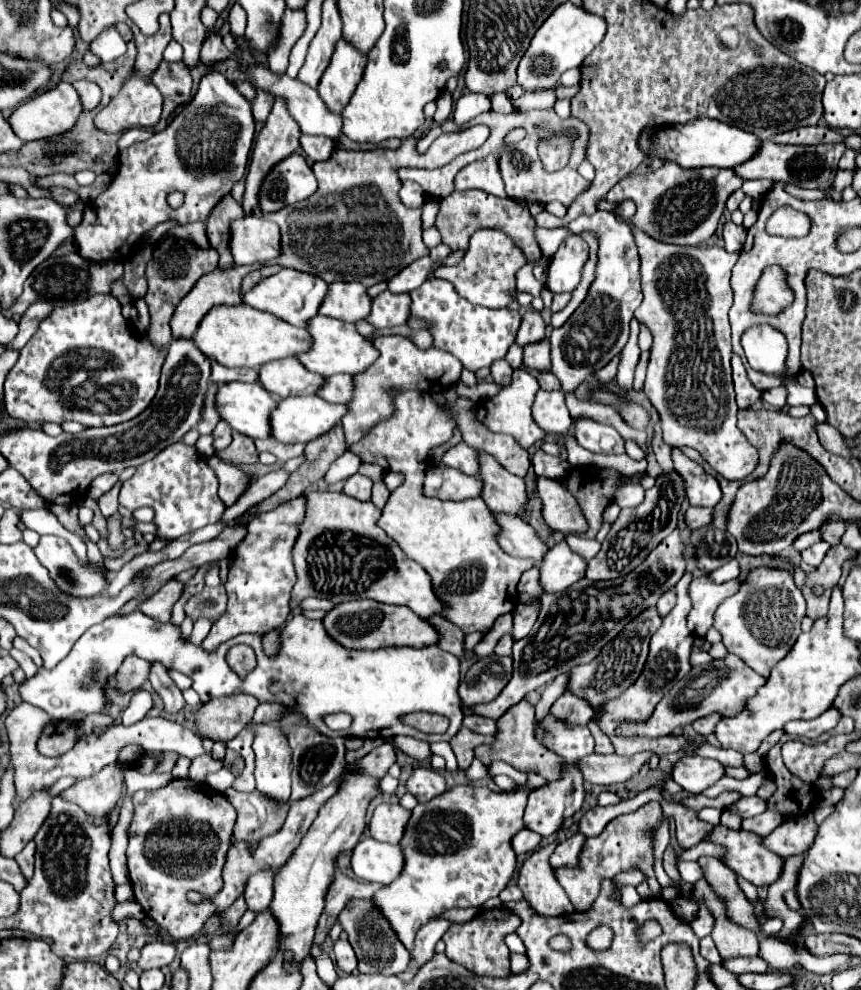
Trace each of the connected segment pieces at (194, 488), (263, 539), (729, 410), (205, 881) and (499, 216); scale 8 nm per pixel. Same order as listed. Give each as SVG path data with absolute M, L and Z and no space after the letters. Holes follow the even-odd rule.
M173 443L165 447L155 459L143 463L135 475L123 483L119 503L129 511L137 507L153 507L159 537L177 539L189 531L201 529L209 523L217 523L225 511L225 503L217 495L217 475L211 471L211 465L205 457L201 457L195 445Z
M297 497L287 503L281 503L273 511L261 513L257 519L253 519L247 525L249 533L241 541L239 549L235 549L233 553L233 567L229 569L229 579L225 583L225 589L229 595L227 613L211 627L211 633L205 637L203 641L205 651L215 651L215 647L219 647L221 643L225 643L227 639L239 633L267 633L275 625L279 627L285 625L289 615L289 595L291 595L291 587L295 585L295 567L291 559L291 549L297 539L297 525L303 521L303 517L305 517L305 497Z
M633 227L633 231L635 231L635 243L637 243L637 249L639 249L639 257L641 257L641 289L643 289L643 303L639 305L639 309L635 311L635 317L651 331L651 335L653 335L653 347L651 347L651 357L649 357L649 365L647 365L647 379L645 379L645 395L647 395L647 399L649 399L649 403L657 409L657 413L659 413L659 417L661 417L661 429L663 429L663 441L667 443L667 445L671 445L671 447L693 447L693 449L697 449L701 455L703 455L703 459L719 473L719 475L723 475L725 479L745 479L755 467L757 467L757 451L751 447L751 443L745 439L745 435L739 431L739 427L737 427L737 411L739 411L739 407L737 407L737 401L735 401L735 391L733 391L733 379L731 379L731 327L729 327L729 317L727 317L727 313L729 313L729 309L731 309L731 303L733 303L733 291L731 291L731 285L729 285L729 279L731 279L731 267L733 267L733 263L739 259L739 255L737 253L727 253L723 247L707 247L707 245L697 245L697 247L679 247L679 245L667 245L667 243L659 243L657 239L651 239L647 233L643 233L643 231L637 231L635 227ZM697 305L705 305L705 331L697 331Z
M173 779L169 785L155 791L137 791L133 799L139 799L135 805L151 805L149 811L135 811L131 823L131 837L127 849L127 865L129 879L135 893L135 899L143 907L145 915L155 921L161 931L167 931L175 941L197 937L205 925L205 921L215 913L215 905L201 903L193 905L187 901L187 891L199 891L207 897L217 895L223 887L221 871L225 865L225 855L231 845L233 825L235 825L235 807L227 801L227 797L205 783L195 783L191 779Z
M481 189L453 191L451 195L447 195L447 199L443 199L435 225L441 231L443 243L447 243L453 251L455 249L467 249L469 239L477 229L491 227L491 229L499 229L499 231L507 233L525 251L529 261L537 261L541 257L541 247L535 239L535 221L531 217L527 205L519 203L515 199L509 199L509 197L501 199L501 197L495 197L495 195L485 193Z

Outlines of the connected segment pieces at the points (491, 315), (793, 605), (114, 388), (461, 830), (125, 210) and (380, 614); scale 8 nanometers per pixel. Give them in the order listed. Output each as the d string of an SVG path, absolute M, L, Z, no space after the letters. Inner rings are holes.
M431 277L409 295L411 295L411 317L429 323L427 331L433 335L433 347L455 355L469 371L491 367L495 359L505 357L507 349L515 341L521 323L519 311L475 307L473 303L467 303L467 299L463 299L447 279Z
M781 567L751 569L741 583L739 593L727 597L715 613L715 629L723 635L723 645L737 655L753 671L769 677L775 663L779 663L801 635L801 619L805 617L805 599L795 585L789 571Z
M91 295L91 299L85 299L83 303L67 303L74 305L56 305L53 313L41 321L39 331L33 335L33 339L29 339L29 343L21 349L21 357L19 361L11 367L11 371L5 377L5 407L9 417L23 421L25 425L35 425L41 427L43 423L51 421L51 423L63 423L63 421L79 421L85 427L103 427L103 425L117 425L123 421L129 421L133 417L137 417L143 409L147 409L147 405L151 403L151 399L157 393L157 385L159 385L159 373L161 373L161 365L165 359L165 353L155 349L149 341L145 339L137 339L133 333L133 327L129 325L129 321L123 319L121 315L121 305L113 295ZM47 369L61 369L59 373L55 373L55 377L47 377Z
M529 779L527 787L519 787L513 793L456 785L413 809L401 841L405 869L399 879L373 895L375 905L389 919L409 951L413 949L415 933L433 915L451 907L479 907L507 887L517 869L511 839L523 829L527 795L535 787L535 779Z
M215 69L207 71L199 81L197 93L191 97L191 103L187 103L187 107L183 107L161 133L119 153L117 171L111 183L85 205L83 221L75 227L77 253L95 263L129 259L137 251L135 247L145 233L159 223L177 221L179 225L187 225L205 221L215 209L215 203L219 203L223 195L229 195L233 185L245 175L253 135L255 121L251 103L225 79L223 73ZM211 161L221 163L229 173L211 175ZM173 191L183 193L183 205L177 209L167 203L167 197Z
M359 599L337 605L323 619L327 633L347 649L381 649L381 647L427 647L439 643L439 631L409 607L385 605L371 599Z

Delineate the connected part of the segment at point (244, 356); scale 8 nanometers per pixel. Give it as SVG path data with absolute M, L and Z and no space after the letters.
M247 303L235 307L213 307L195 331L195 345L211 359L225 367L261 367L263 363L297 357L299 353L311 349L311 335L307 329L293 327L271 313L257 311Z

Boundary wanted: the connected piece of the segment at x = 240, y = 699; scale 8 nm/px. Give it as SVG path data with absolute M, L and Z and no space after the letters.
M231 695L231 699L211 699L197 711L199 735L213 741L231 741L253 719L259 701L253 695Z

